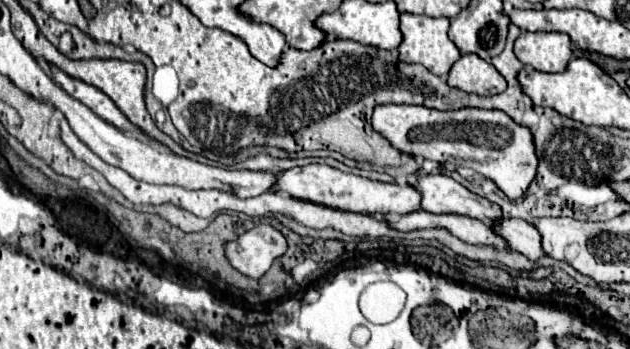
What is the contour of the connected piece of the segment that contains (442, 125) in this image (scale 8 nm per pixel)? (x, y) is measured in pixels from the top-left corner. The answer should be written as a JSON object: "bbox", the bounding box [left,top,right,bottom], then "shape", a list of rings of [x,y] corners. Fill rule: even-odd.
{"bbox":[371,104,537,200],"shape":[[[379,104],[373,108],[371,124],[373,130],[385,136],[399,152],[471,168],[481,176],[493,180],[509,200],[521,198],[535,178],[537,156],[531,132],[529,128],[515,124],[501,110],[461,108],[453,112],[441,112],[425,106]]]}

